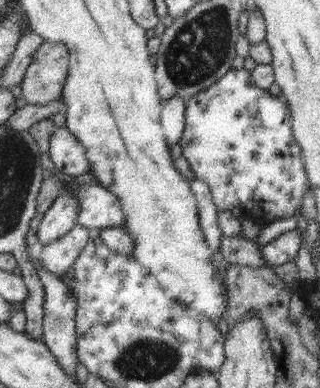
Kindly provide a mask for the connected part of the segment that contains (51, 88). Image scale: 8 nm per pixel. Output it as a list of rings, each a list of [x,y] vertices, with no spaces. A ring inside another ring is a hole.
[[[48,41],[34,51],[34,59],[18,87],[26,104],[46,104],[62,96],[68,77],[68,55],[66,45]]]

